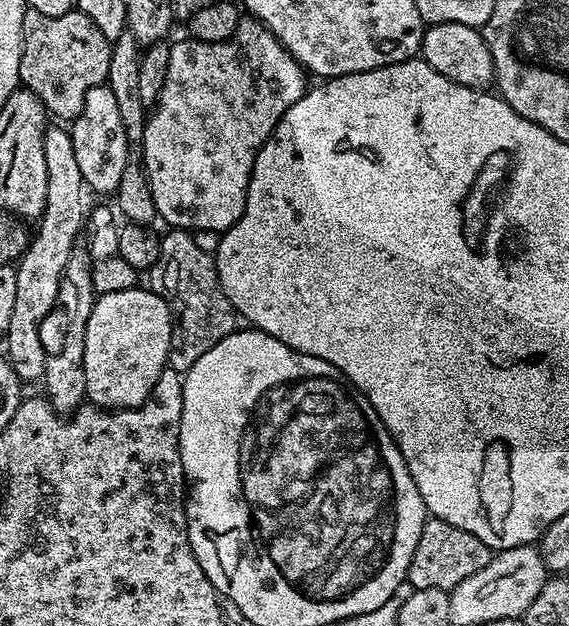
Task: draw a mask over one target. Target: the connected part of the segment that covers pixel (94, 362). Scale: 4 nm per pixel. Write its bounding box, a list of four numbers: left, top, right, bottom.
[84,286,172,410]

